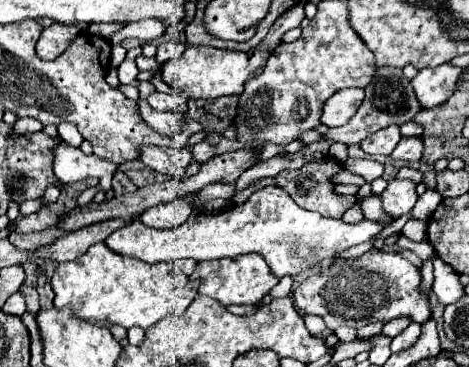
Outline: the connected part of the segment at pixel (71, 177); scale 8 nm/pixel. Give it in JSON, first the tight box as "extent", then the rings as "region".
{"extent":[43,127,117,191],"region":[[[43,127],[43,133],[57,141],[53,147],[53,173],[59,183],[73,183],[85,177],[97,177],[101,181],[101,191],[111,189],[111,179],[117,169],[115,163],[107,163],[95,155],[83,155],[79,149],[69,147],[57,133],[57,127]]]}

